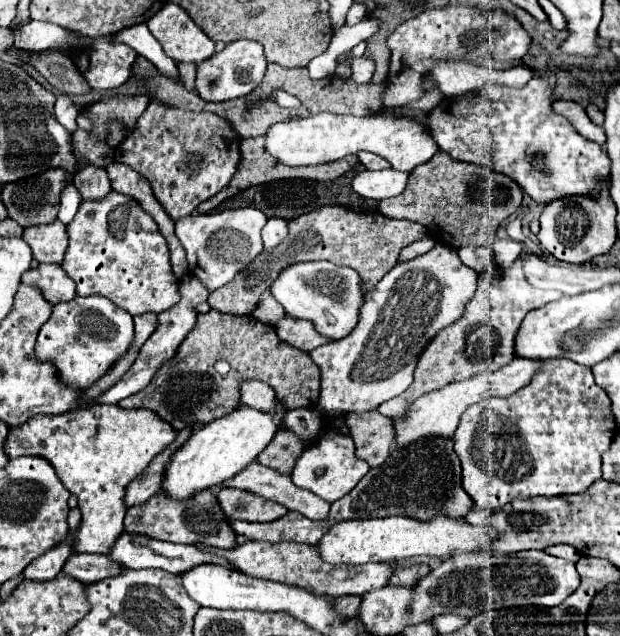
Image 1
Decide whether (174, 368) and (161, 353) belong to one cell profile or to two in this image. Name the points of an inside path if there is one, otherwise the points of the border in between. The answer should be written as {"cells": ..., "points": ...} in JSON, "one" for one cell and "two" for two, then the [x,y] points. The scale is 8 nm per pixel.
{"cells":"two","points":[[127,397],[142,391],[152,383],[157,371],[169,359],[175,356],[185,337],[193,331],[194,326],[197,326],[198,314]]}

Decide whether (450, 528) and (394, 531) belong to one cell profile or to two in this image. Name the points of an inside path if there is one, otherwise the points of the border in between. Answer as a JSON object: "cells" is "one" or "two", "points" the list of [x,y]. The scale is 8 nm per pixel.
{"cells":"one","points":[[394,532]]}

